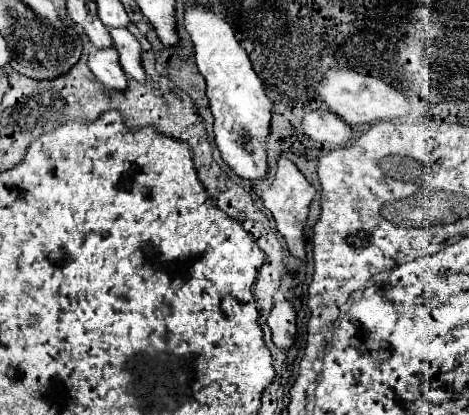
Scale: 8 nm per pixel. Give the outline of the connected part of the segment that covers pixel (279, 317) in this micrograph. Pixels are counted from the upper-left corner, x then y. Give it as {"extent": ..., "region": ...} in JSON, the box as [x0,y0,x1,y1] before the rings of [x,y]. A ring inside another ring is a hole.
{"extent":[267,302,295,348],"region":[[[277,302],[271,310],[267,326],[273,332],[273,342],[279,348],[289,348],[295,338],[295,308],[291,302]]]}

